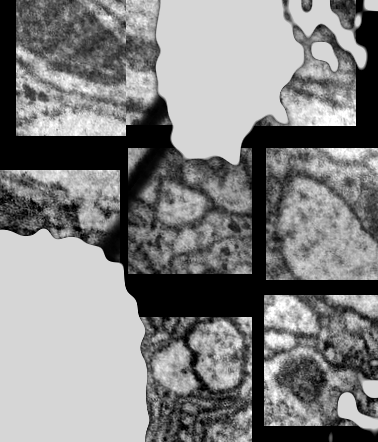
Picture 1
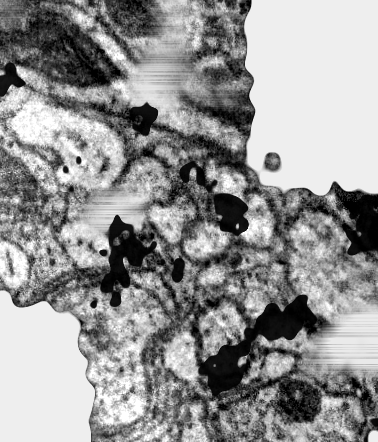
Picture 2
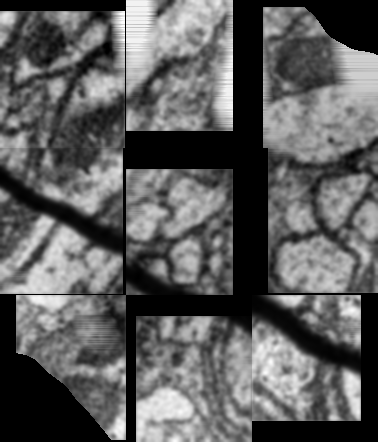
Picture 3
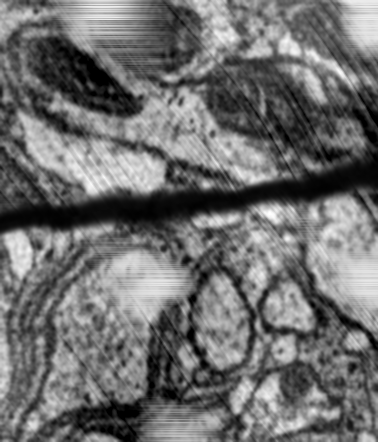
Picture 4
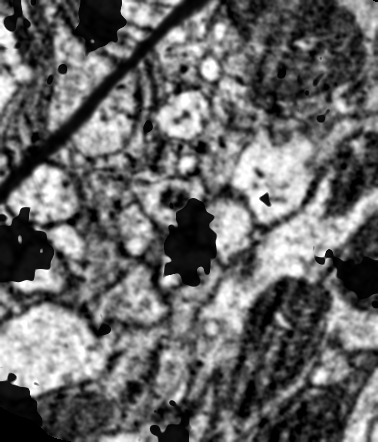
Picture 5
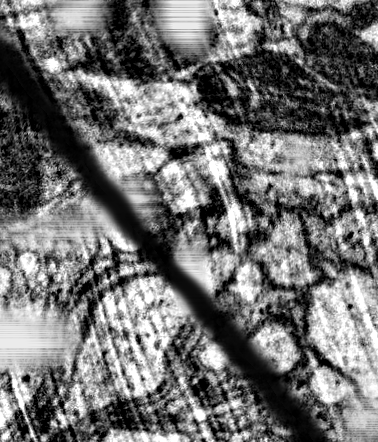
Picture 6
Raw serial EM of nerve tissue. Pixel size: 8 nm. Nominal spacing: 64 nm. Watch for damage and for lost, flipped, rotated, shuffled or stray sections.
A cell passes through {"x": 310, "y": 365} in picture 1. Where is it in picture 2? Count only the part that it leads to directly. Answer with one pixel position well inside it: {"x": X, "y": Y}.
{"x": 296, "y": 421}

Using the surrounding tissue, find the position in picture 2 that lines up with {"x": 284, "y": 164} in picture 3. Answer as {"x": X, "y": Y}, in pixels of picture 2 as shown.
{"x": 292, "y": 268}

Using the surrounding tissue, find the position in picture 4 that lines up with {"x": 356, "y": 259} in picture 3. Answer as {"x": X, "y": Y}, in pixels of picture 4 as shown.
{"x": 245, "y": 358}

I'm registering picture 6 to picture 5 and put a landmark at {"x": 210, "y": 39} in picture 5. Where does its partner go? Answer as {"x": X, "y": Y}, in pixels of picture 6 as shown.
{"x": 45, "y": 220}

